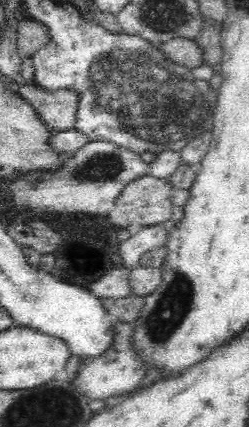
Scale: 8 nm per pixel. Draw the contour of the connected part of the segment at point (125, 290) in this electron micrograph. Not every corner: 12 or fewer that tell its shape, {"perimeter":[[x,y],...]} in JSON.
{"perimeter":[[131,268],[112,269],[86,288],[100,300],[132,295]]}

